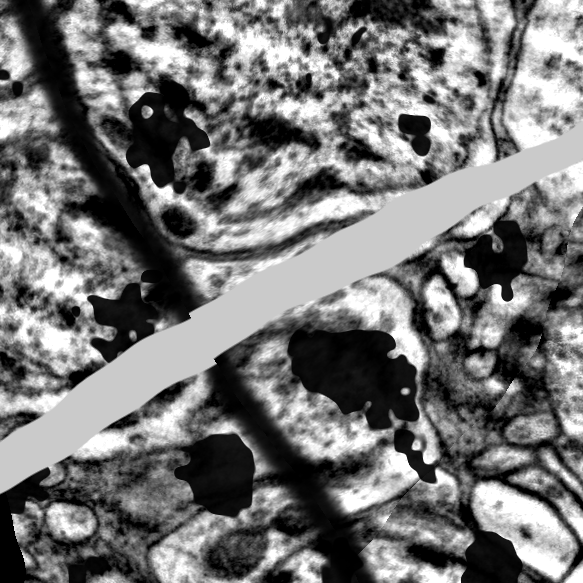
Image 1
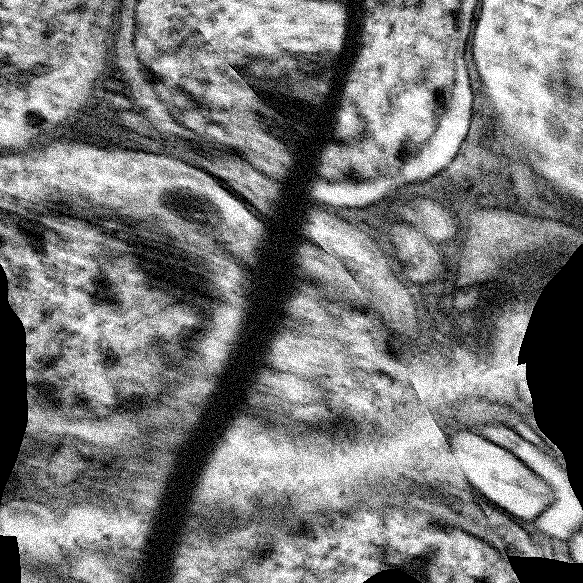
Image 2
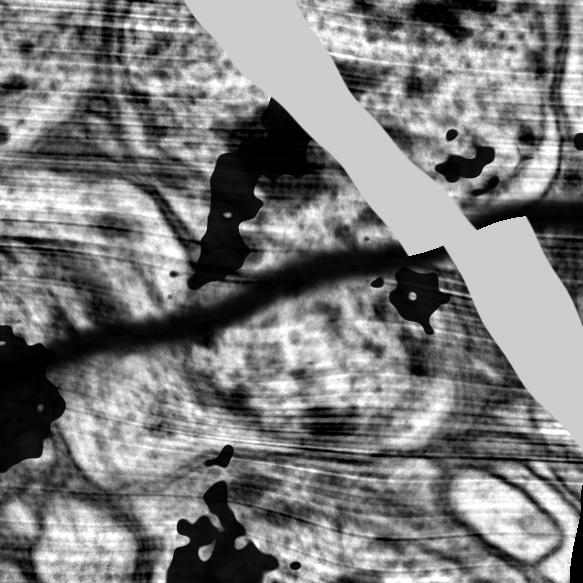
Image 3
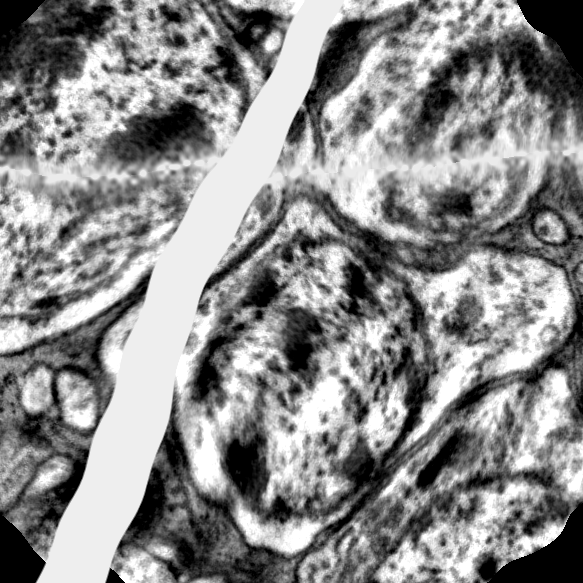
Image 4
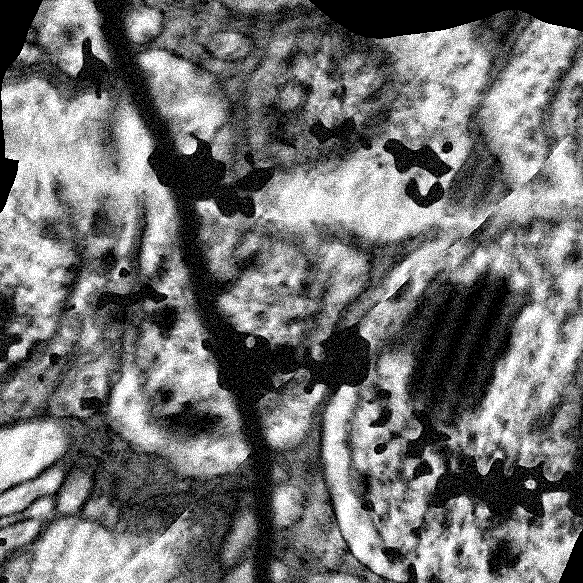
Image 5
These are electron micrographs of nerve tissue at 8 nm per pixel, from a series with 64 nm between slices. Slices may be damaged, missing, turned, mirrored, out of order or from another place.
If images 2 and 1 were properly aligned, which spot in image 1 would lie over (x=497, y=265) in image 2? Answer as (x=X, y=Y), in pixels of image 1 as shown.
(x=524, y=325)

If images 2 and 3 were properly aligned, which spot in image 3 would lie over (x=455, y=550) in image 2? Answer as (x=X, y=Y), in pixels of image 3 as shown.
(x=410, y=567)

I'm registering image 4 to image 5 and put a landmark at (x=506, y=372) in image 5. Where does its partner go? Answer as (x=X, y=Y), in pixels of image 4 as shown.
(x=109, y=122)

